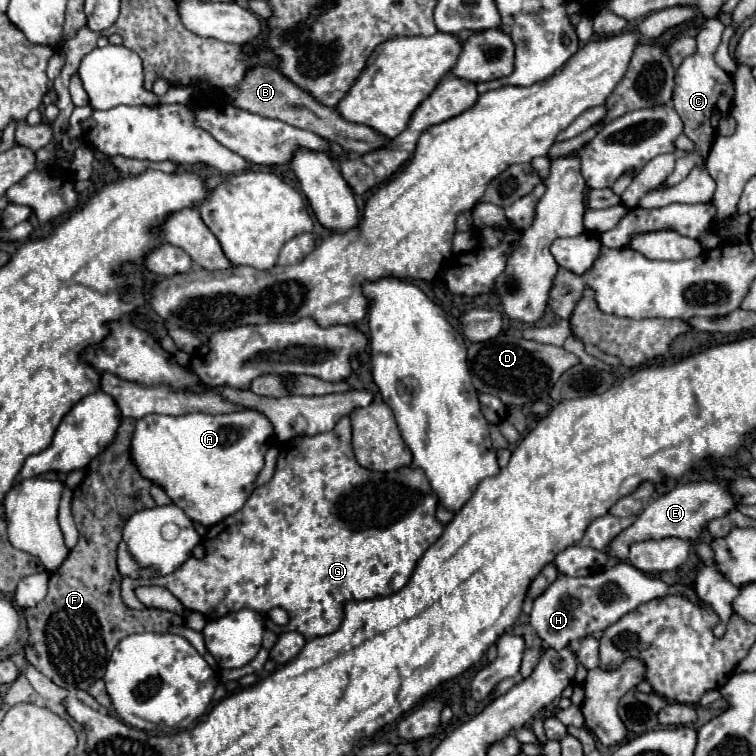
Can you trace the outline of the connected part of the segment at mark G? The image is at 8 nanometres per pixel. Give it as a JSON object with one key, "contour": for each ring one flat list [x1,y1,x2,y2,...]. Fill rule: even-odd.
{"contour":[[344,417,328,433,312,437,302,435,280,445,274,477,266,485,256,487,238,513,222,519,206,531,202,541,206,555,202,559,188,559,172,575,160,579,124,577,120,583,124,605,130,609,144,609,132,591,138,585,162,585,188,611,202,613,206,621,248,607,260,613,266,619,266,627,278,635,300,631,306,639,314,639,340,627,346,601,374,599,400,591,408,583,420,555,424,555,444,531,444,525,436,519,438,497,424,471,418,467,404,467,398,475,394,471,376,473,360,467,352,453,350,431,350,417],[274,607,282,607,290,615,288,625,278,627,270,621,268,611]]}

